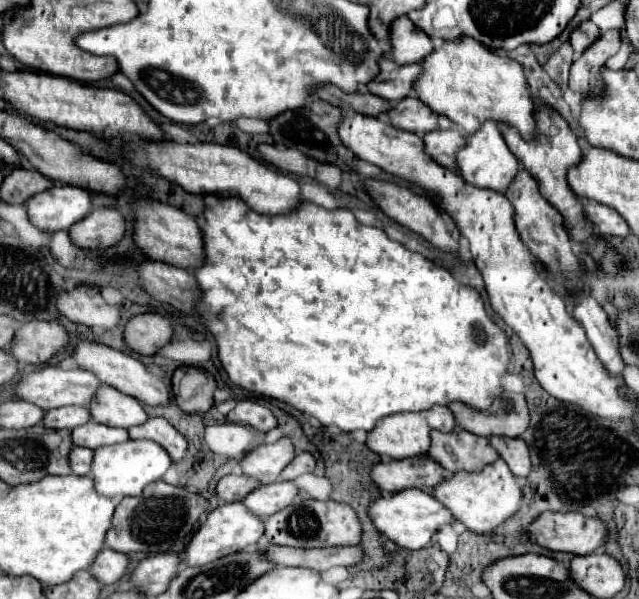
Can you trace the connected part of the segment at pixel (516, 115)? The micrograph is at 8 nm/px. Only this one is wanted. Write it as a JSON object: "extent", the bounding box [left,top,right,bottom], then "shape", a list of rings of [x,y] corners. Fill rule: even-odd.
{"extent":[413,38,535,140],"shape":[[[459,38],[455,42],[441,42],[419,64],[423,70],[413,82],[417,98],[423,100],[435,114],[443,114],[467,130],[465,134],[473,134],[485,120],[491,118],[519,128],[525,140],[533,136],[535,104],[527,92],[523,68],[515,60],[491,52],[477,40]]]}

